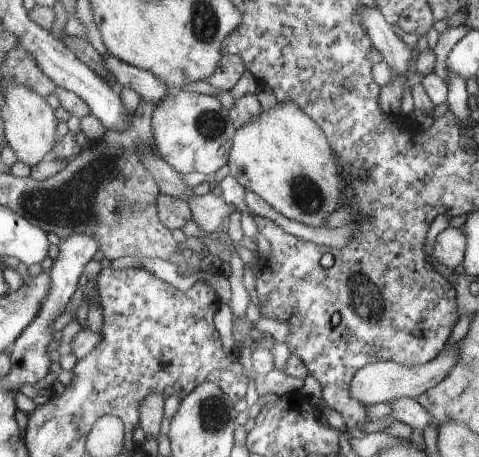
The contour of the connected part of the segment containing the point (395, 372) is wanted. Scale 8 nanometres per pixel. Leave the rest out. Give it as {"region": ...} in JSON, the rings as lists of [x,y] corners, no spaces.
{"region":[[[456,343],[456,345],[447,344],[436,359],[421,366],[398,365],[394,361],[379,361],[378,363],[367,365],[354,376],[351,384],[353,397],[357,398],[358,401],[362,401],[364,405],[391,402],[394,399],[402,399],[403,397],[418,399],[426,391],[436,387],[438,383],[442,383],[448,377],[448,373],[452,371],[452,367],[460,359],[460,345],[462,343]]]}

